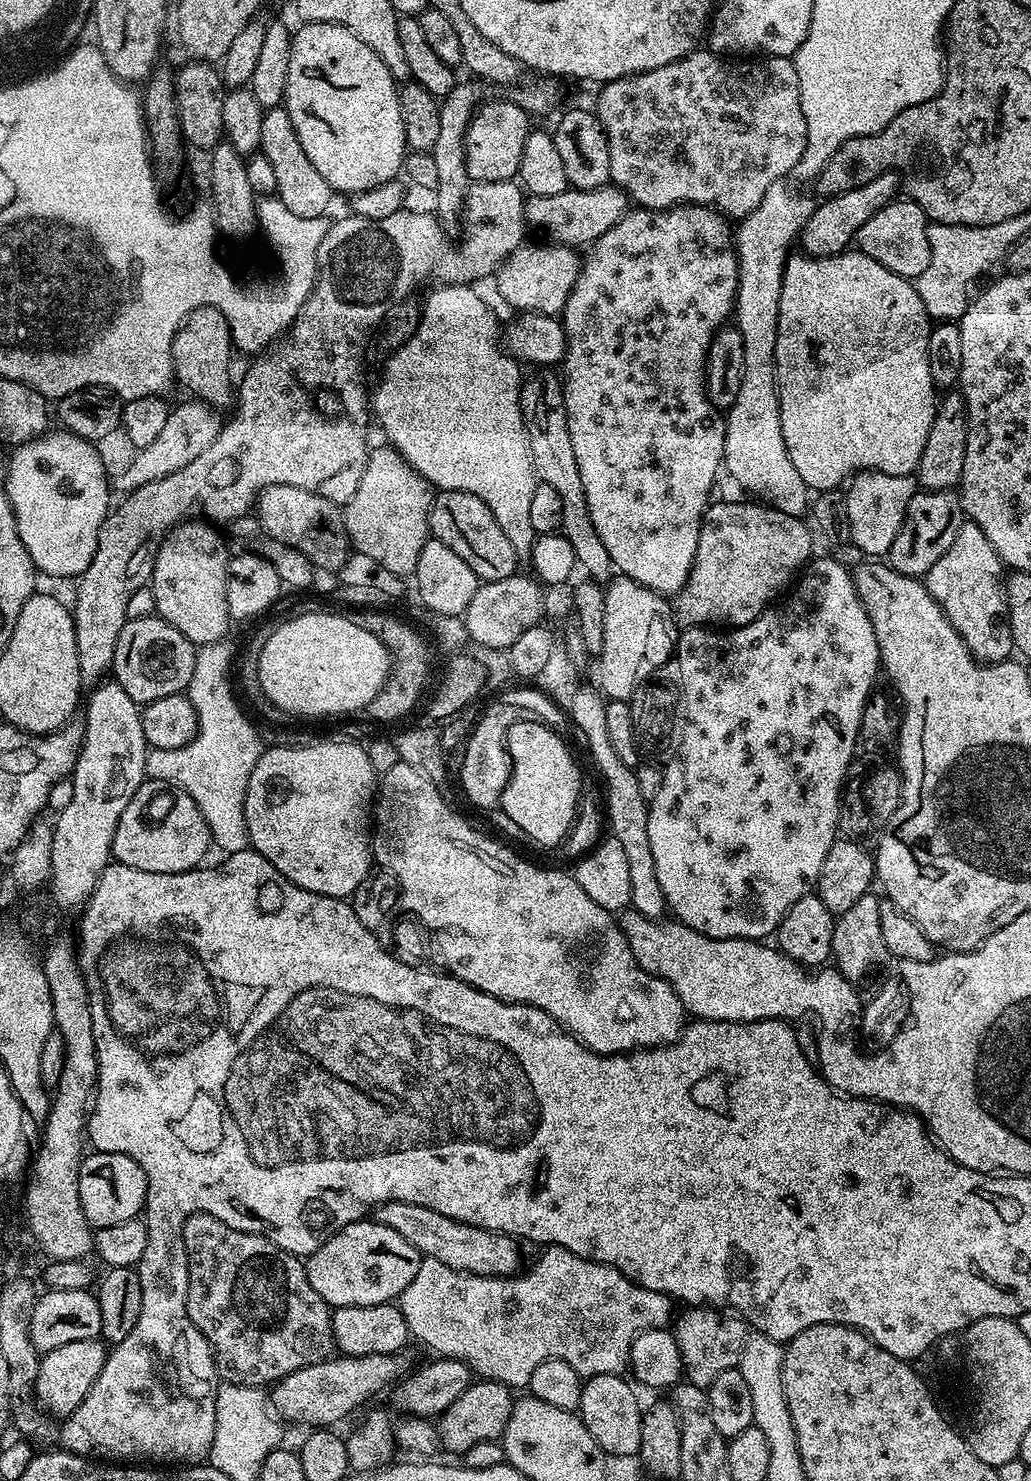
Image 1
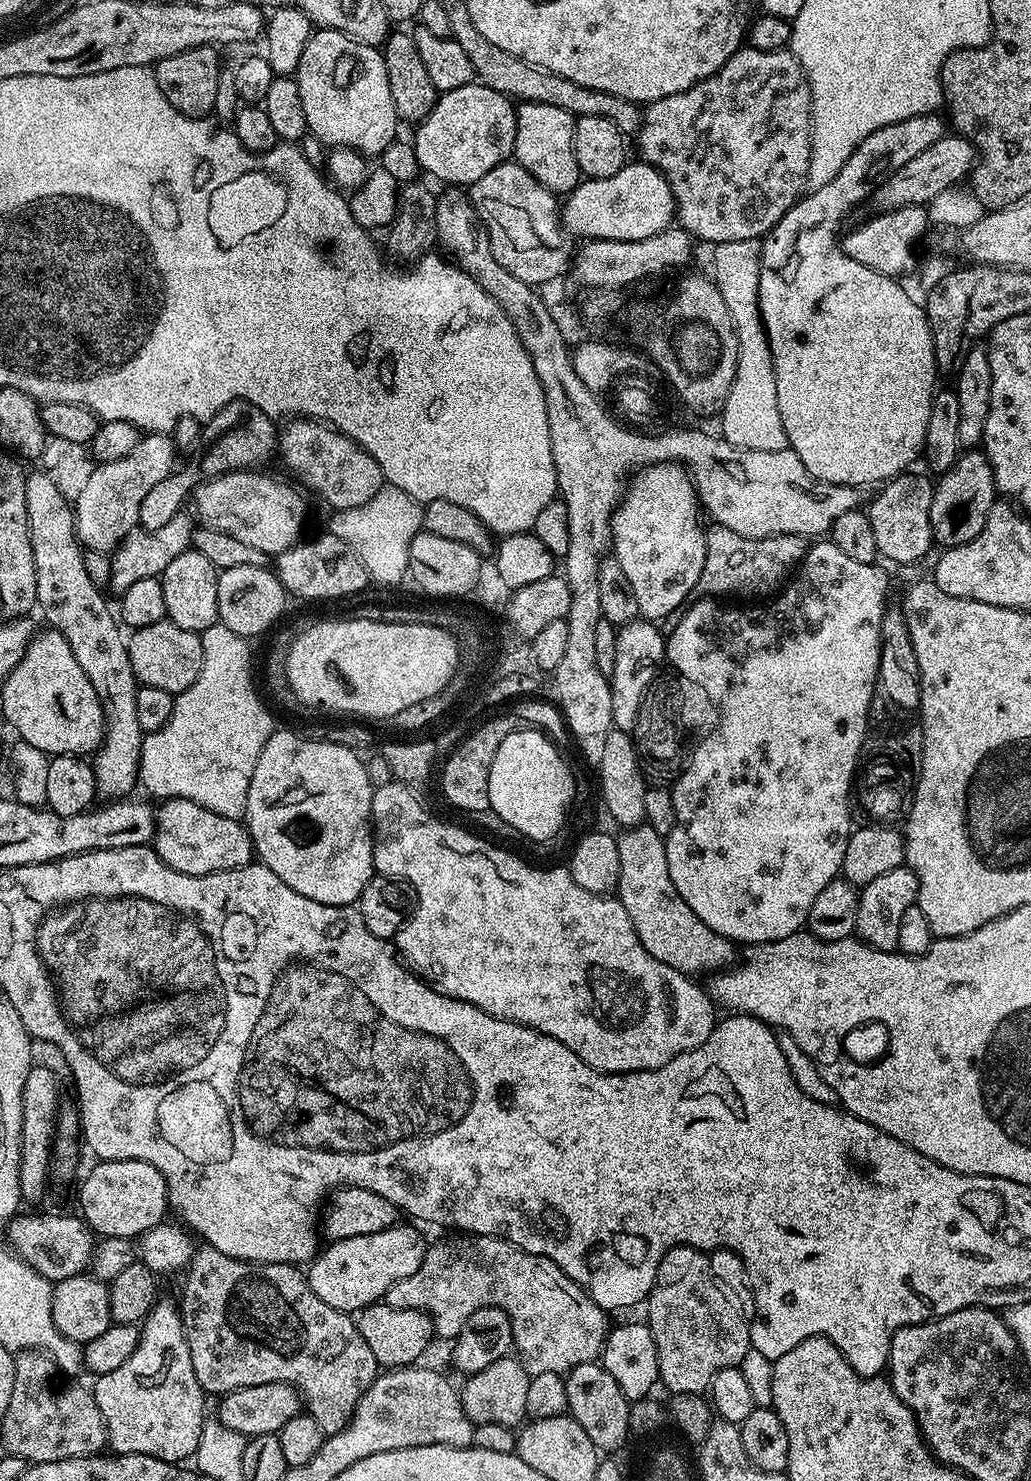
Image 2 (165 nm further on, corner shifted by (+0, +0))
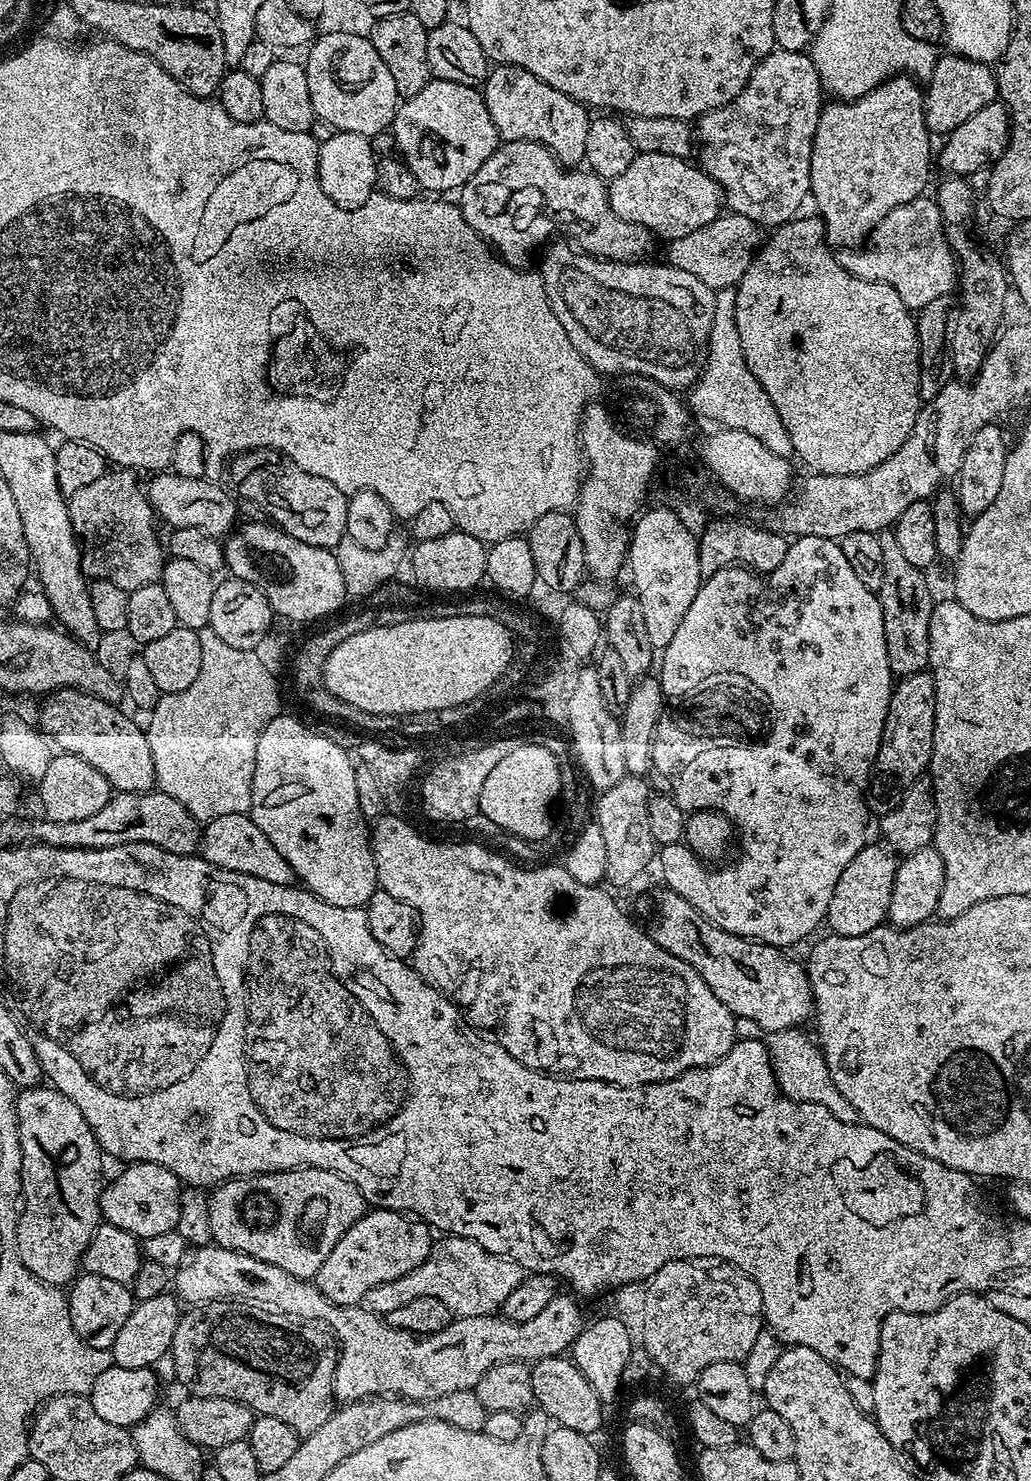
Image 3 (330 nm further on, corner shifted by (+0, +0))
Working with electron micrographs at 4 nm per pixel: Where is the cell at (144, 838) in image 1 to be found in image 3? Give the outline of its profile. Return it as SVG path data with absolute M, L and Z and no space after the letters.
M222 814L221 817L207 821L202 828L202 856L214 866L250 874L266 882L291 885L294 880L290 862L278 852L274 842L270 842L270 838L258 830L248 814Z

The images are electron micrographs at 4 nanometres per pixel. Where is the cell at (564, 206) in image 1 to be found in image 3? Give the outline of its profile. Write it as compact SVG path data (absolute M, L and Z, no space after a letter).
M637 154L634 162L607 185L614 214L642 226L653 237L661 236L664 242L677 240L714 222L722 215L722 189L702 167L693 164L670 154Z

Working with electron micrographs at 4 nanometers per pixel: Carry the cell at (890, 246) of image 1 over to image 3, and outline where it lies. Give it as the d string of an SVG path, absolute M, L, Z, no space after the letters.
M898 75L857 100L828 102L832 104L821 107L810 162L810 196L813 201L816 199L815 211L824 222L824 239L833 249L861 247L890 210L925 195L928 171L934 168L934 152L933 137L924 121L924 98L915 79Z

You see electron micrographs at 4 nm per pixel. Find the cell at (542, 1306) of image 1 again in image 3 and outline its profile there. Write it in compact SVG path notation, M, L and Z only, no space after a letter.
M445 1235L433 1243L430 1254L410 1274L382 1282L369 1290L362 1301L369 1312L387 1314L401 1306L414 1302L419 1296L438 1298L446 1302L453 1317L491 1316L501 1311L506 1298L521 1284L525 1278L525 1269L516 1260L506 1256L490 1254L478 1242L461 1236Z

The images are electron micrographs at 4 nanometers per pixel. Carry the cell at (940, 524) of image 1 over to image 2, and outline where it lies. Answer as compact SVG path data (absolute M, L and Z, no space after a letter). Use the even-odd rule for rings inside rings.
M968 450L957 459L955 466L935 481L930 502L932 538L947 550L970 542L986 526L986 518L998 493L988 456L982 450ZM940 480L940 481L939 481Z

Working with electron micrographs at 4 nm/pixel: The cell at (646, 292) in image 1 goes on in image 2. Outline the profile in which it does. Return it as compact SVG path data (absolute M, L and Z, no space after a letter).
M679 463L650 464L631 477L624 499L612 516L610 548L618 566L622 566L622 574L626 574L634 589L634 598L643 619L663 621L664 617L673 615L689 599L688 595L696 592L696 583L706 562L706 532L703 527L700 529L700 516L702 509L696 498L696 489Z

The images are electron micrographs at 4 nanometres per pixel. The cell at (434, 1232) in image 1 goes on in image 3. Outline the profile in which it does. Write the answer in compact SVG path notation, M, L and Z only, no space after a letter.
M290 1168L287 1172L258 1172L255 1176L242 1176L217 1184L215 1188L211 1189L210 1196L212 1196L212 1201L208 1204L208 1228L212 1231L213 1237L211 1236L211 1239L219 1247L229 1248L235 1252L245 1252L262 1262L270 1262L274 1266L294 1274L298 1279L306 1281L315 1278L322 1262L326 1262L326 1258L330 1258L330 1250L334 1250L334 1246L338 1246L342 1234L346 1234L346 1230L350 1230L350 1226L354 1226L354 1222L361 1220L366 1211L366 1205L364 1205L364 1200L366 1204L366 1196L365 1193L361 1192L360 1187L347 1176L332 1172L329 1168Z

